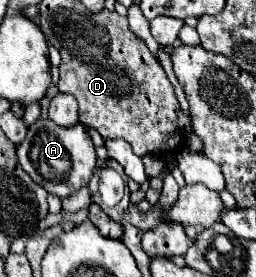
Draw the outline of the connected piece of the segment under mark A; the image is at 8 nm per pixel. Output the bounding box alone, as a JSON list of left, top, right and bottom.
[18,119,96,197]

